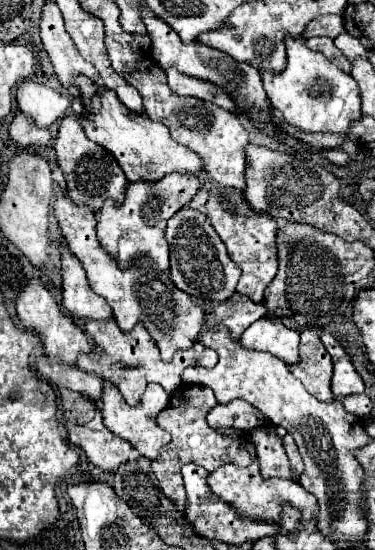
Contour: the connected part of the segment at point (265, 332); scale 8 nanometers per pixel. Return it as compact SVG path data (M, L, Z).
M259 318L257 324L251 324L245 330L245 336L241 336L239 342L247 350L269 352L283 360L287 366L299 364L299 332L281 322Z

